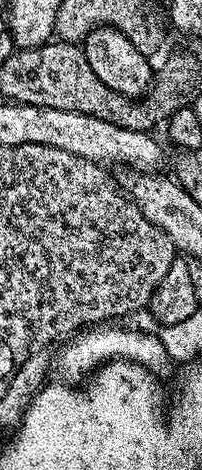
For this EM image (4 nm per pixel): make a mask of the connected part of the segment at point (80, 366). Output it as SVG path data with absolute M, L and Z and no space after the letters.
M97 324L83 332L77 333L71 340L65 341L64 346L58 350L58 364L60 360L59 377L65 383L76 384L87 379L95 371L96 367L104 365L113 358L126 358L129 362L136 362L138 365L147 368L153 375L160 376L167 366L170 366L170 359L166 348L156 338L155 334L146 334L142 330L127 328L123 330L120 324Z

